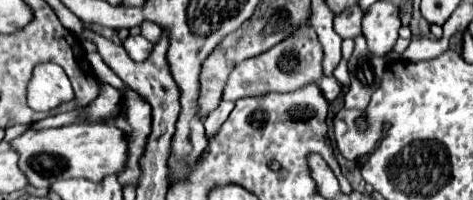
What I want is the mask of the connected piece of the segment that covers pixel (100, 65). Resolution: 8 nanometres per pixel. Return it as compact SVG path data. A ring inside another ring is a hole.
M98 53L88 55L88 61L90 61L90 65L92 65L92 69L94 69L94 73L96 73L96 77L98 77L100 81L104 81L104 83L116 87L118 91L124 91L124 89L126 89L126 85L122 83L122 79L120 79L120 77L118 77L110 67L104 65L104 61L100 59Z

